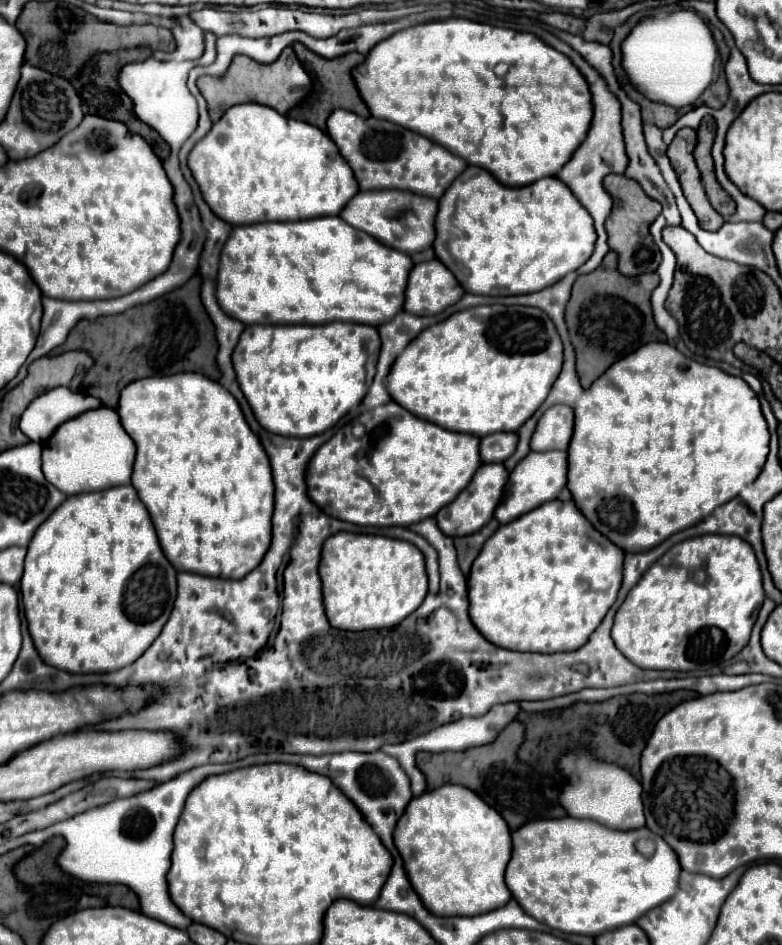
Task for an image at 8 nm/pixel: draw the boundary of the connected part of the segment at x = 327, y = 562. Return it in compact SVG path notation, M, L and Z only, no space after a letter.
M336 533L324 541L318 565L322 579L322 601L334 629L366 631L398 625L422 605L428 593L424 555L408 541Z

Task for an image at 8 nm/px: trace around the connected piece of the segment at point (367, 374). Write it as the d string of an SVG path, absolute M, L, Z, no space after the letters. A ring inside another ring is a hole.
M248 325L232 353L232 365L264 429L284 437L312 437L360 405L376 373L378 349L380 337L370 325Z

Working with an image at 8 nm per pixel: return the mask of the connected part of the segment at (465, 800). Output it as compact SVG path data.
M446 783L414 797L394 827L394 845L404 859L406 875L424 907L434 915L480 915L510 901L504 871L510 861L510 829L502 815L464 785Z

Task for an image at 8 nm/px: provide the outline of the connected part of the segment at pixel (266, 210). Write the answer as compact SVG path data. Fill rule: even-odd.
M242 103L230 107L210 133L194 145L188 167L196 179L204 201L216 217L230 225L246 225L258 221L300 221L306 217L338 215L342 207L358 193L352 169L338 153L334 141L314 125L288 119L272 107L258 103Z

